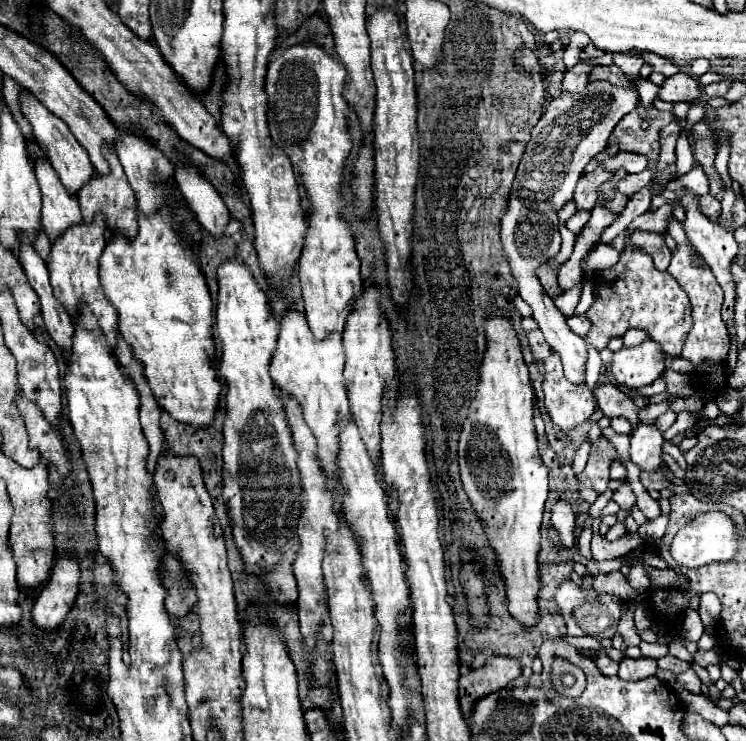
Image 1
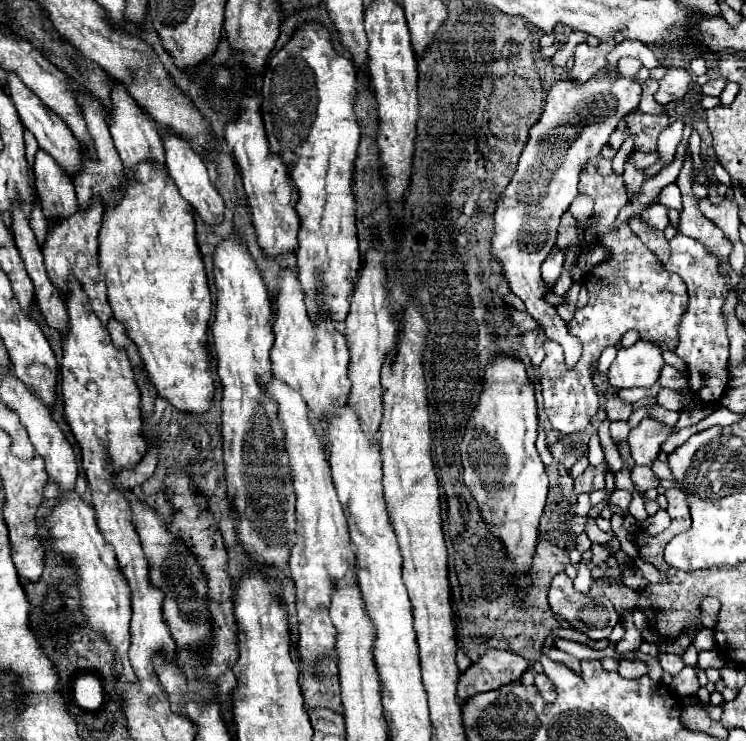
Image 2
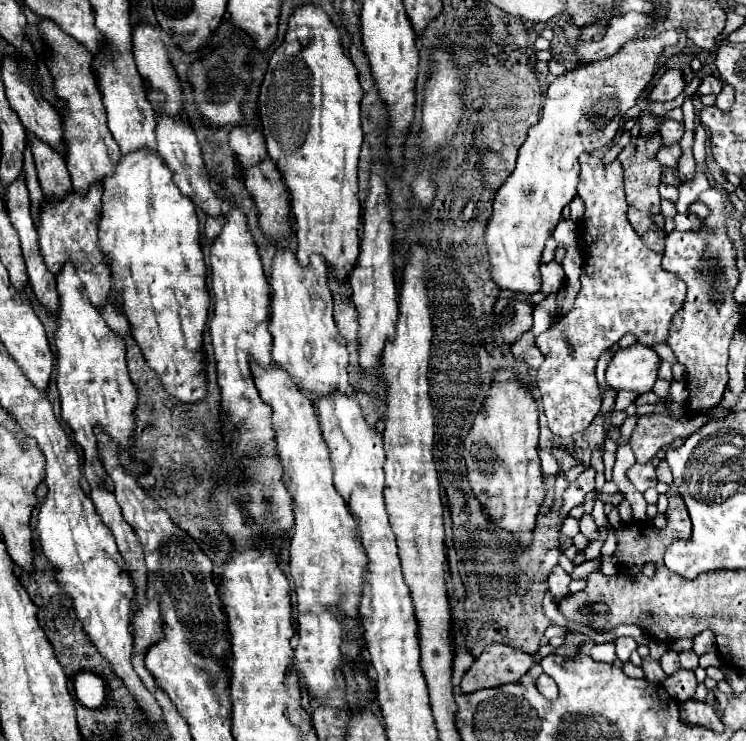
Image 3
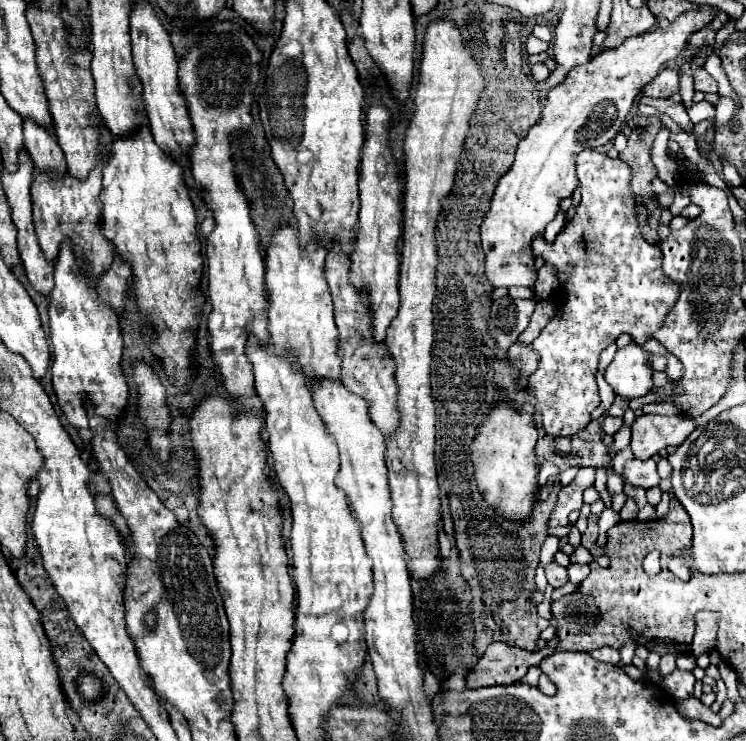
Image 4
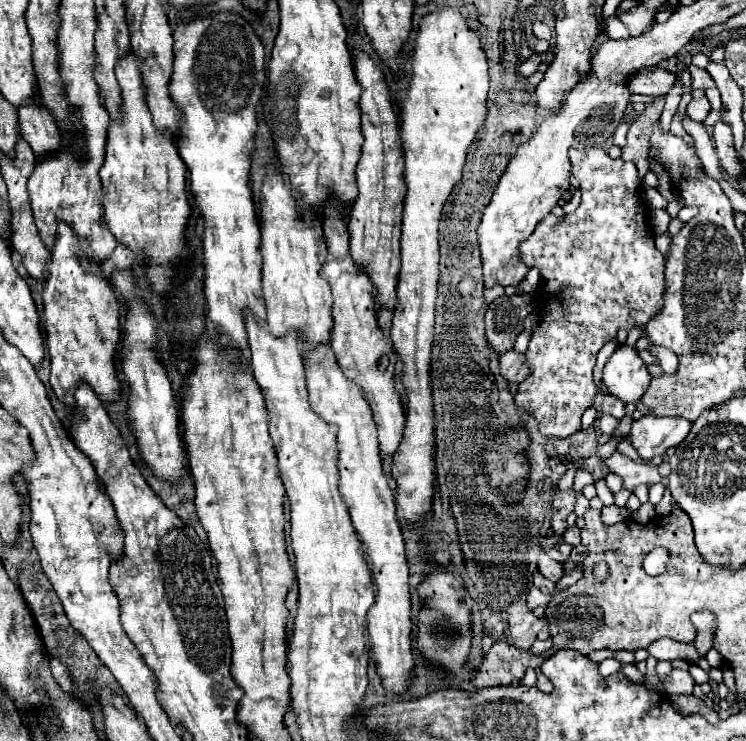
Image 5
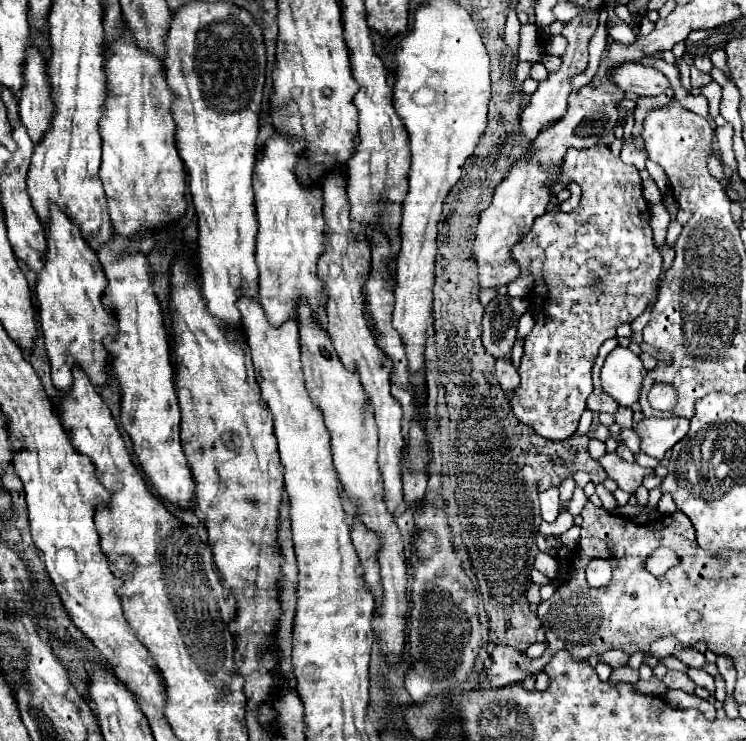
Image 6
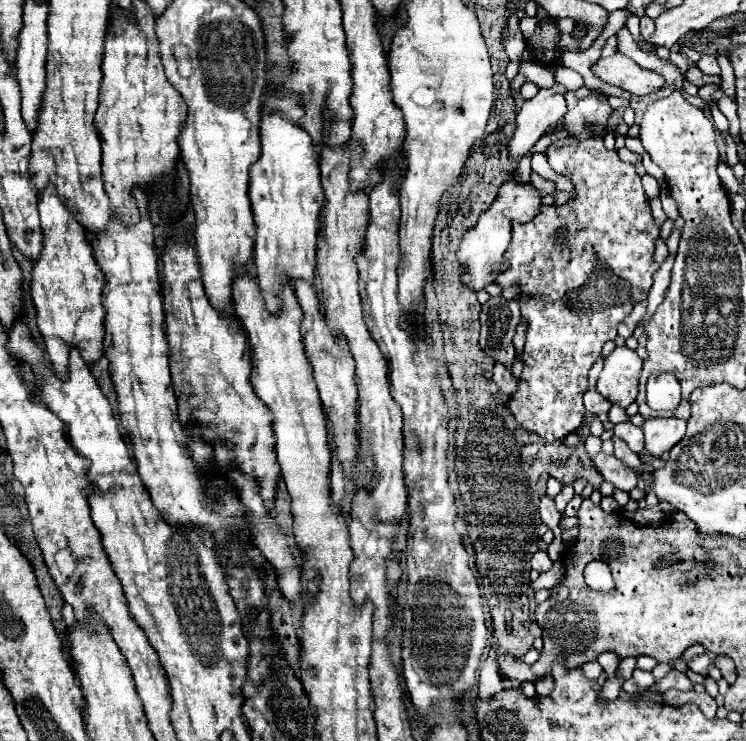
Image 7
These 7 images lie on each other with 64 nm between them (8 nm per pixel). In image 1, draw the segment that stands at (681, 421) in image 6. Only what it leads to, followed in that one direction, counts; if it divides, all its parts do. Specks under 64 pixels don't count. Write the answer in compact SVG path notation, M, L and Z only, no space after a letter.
M640 422L634 432L630 434L630 442L632 442L632 462L638 464L640 470L648 470L654 472L658 470L660 462L662 462L662 430L656 424L646 424Z

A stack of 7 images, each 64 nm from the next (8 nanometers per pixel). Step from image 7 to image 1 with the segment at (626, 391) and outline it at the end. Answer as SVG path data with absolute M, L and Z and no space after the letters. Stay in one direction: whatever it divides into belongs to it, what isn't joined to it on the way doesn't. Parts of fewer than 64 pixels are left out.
M652 340L634 348L622 348L614 354L610 374L616 386L640 388L658 380L664 372L664 350Z

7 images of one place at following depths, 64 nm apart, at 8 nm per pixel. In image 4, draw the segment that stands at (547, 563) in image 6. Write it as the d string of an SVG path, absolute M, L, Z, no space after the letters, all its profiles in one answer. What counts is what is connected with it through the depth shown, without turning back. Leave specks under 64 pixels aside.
M550 562L544 566L544 572L546 572L546 578L548 578L548 584L552 584L554 588L560 588L568 582L568 574L566 574L566 568L556 564L556 562Z

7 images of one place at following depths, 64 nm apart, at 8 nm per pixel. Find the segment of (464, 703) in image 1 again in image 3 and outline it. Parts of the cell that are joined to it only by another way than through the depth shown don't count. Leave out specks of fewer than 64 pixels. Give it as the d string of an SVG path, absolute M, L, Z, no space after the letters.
M492 644L480 654L480 658L476 658L472 668L462 678L462 692L518 682L540 658L540 652L532 656L504 644Z

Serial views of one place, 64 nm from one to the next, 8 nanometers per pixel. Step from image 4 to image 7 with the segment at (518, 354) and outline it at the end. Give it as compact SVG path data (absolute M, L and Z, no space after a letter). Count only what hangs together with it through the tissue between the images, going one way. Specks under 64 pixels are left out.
M496 364L494 366L494 374L492 374L492 380L498 384L500 392L506 394L506 396L512 396L516 392L516 386L518 382L514 382L514 376L510 370L506 370L502 364Z

